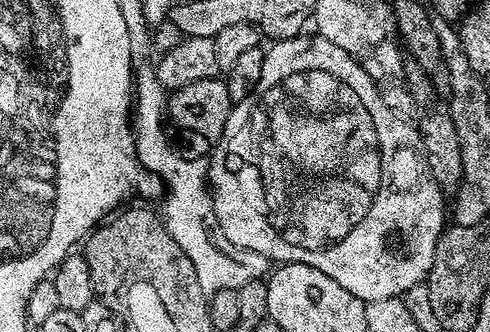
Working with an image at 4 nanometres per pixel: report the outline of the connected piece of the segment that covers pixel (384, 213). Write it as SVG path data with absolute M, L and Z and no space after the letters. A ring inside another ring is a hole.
M318 34L308 35L275 41L271 45L272 49L269 47L265 51L262 78L258 78L258 86L254 86L249 96L233 103L232 113L226 118L226 130L215 141L213 148L216 149L208 160L208 187L218 226L222 226L222 234L226 234L234 246L242 246L242 250L254 250L254 254L262 254L270 262L314 266L314 270L322 270L322 274L334 278L338 286L350 290L350 294L359 300L367 302L403 297L410 286L427 281L428 271L434 262L436 243L446 227L446 193L438 186L438 182L434 182L434 174L430 174L420 133L380 97L381 89L370 74L364 72L361 61L353 53L342 50L342 46L334 46L334 42ZM328 142L330 148L336 148L338 144L338 150L324 150L322 154L326 156L320 156L320 146L328 146Z

